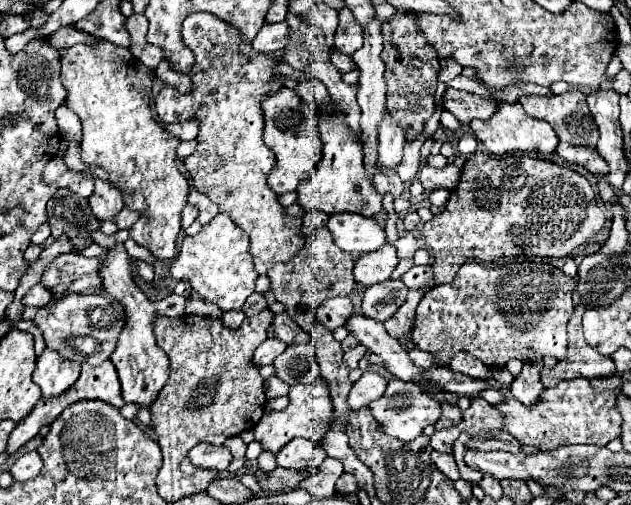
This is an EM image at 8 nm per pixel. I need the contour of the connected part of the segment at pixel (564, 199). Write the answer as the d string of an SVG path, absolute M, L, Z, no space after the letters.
M483 152L471 154L461 170L461 180L455 190L451 190L451 198L447 208L437 214L433 220L423 224L423 238L433 256L433 284L447 284L457 274L457 268L463 260L477 258L483 262L497 262L501 258L567 258L575 248L585 244L593 234L597 234L605 224L605 214L595 200L593 186L589 180L571 168L557 166L549 160L539 158L517 158L517 156L501 156L493 158Z

